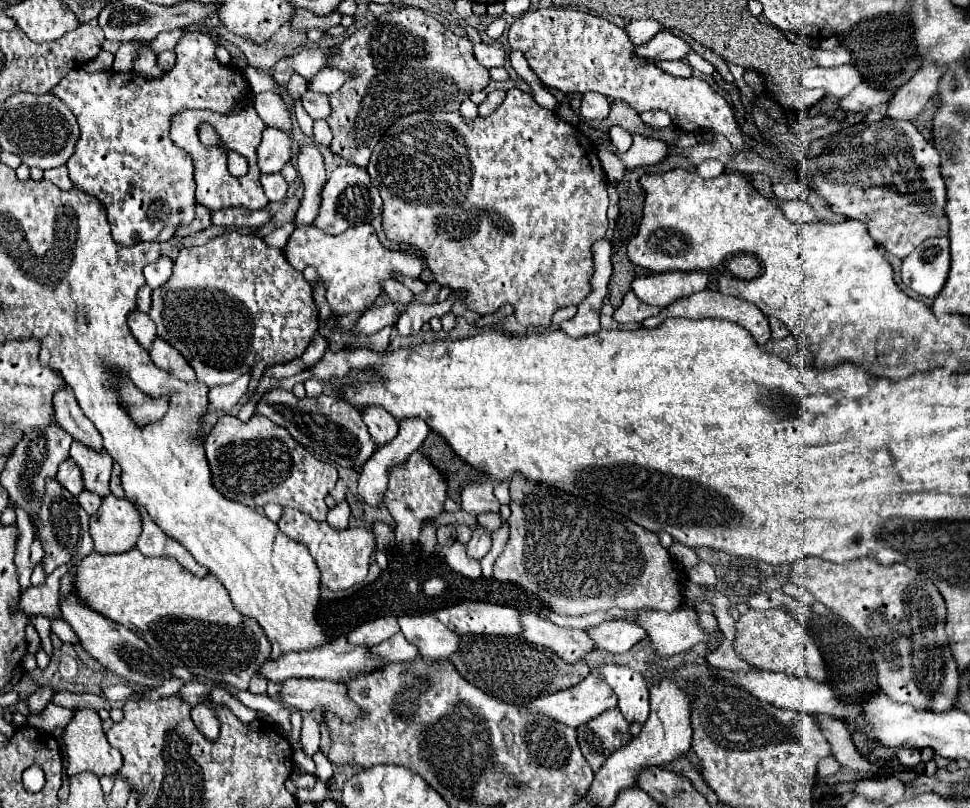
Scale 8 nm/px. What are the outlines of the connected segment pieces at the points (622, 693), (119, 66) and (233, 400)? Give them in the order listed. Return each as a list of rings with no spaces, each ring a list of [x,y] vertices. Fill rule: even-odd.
[[[604,665],[598,671],[618,695],[618,709],[624,719],[628,723],[644,723],[650,713],[646,679],[640,673],[618,665]]]
[[[124,43],[120,49],[118,49],[118,53],[116,53],[116,61],[114,61],[114,71],[118,71],[118,73],[122,73],[122,71],[130,71],[132,69],[132,63],[134,63],[134,59],[136,59],[136,47],[140,47],[140,45],[134,45],[134,43]]]
[[[244,375],[242,379],[226,385],[226,387],[212,387],[208,391],[208,409],[206,413],[218,413],[218,411],[228,411],[232,409],[246,393],[248,393],[248,383],[250,375]]]

